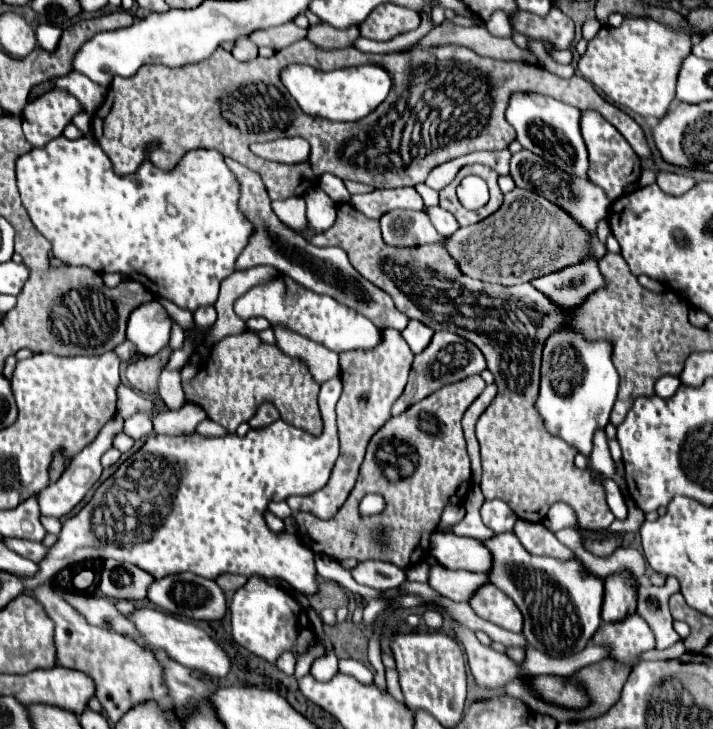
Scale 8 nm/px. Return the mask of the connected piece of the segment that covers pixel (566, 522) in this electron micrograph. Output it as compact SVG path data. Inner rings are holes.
M554 504L542 524L550 532L558 532L560 528L578 528L576 518L572 518L572 510L566 504Z

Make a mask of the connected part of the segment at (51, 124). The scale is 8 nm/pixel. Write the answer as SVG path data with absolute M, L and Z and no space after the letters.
M52 90L34 100L22 112L24 136L32 146L44 146L52 138L58 138L62 130L84 108L66 90Z

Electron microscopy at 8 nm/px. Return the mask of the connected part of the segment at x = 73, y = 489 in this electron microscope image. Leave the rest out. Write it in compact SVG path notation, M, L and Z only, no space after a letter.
M116 414L102 430L100 430L100 436L96 436L96 440L92 444L88 444L82 452L78 452L74 456L74 460L70 462L70 466L66 468L66 472L60 476L60 480L48 488L44 488L40 494L38 494L38 502L40 502L40 512L46 514L46 516L66 516L82 498L84 494L98 482L100 474L102 474L102 464L100 464L100 456L112 446L112 436L118 434L122 430L122 424L124 424L124 418L120 414Z

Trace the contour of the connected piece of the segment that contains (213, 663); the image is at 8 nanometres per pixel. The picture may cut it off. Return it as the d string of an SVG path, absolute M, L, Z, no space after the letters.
M140 608L136 610L132 616L132 622L136 624L136 628L140 628L142 632L142 640L140 646L152 646L152 648L164 648L168 652L168 656L172 656L176 662L208 672L214 678L224 678L230 672L230 658L226 654L226 650L212 638L208 636L202 628L178 620L172 614L154 610L154 608Z

